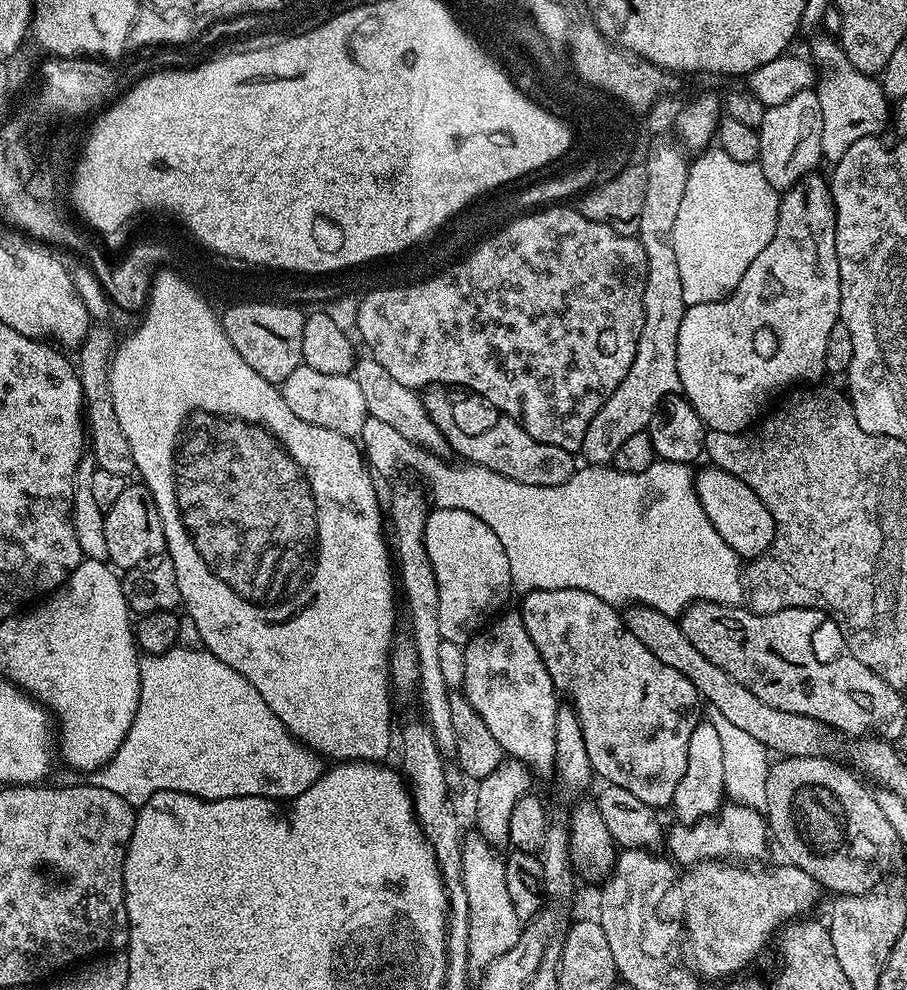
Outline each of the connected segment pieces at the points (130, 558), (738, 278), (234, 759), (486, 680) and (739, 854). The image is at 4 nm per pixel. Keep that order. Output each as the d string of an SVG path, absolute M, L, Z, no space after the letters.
M142 482L135 483L125 483L121 496L104 514L108 560L120 570L139 568L157 559L166 548L158 506L148 487Z
M718 146L709 147L697 156L700 157L688 165L686 194L682 194L678 218L674 218L672 231L674 258L678 258L678 274L682 278L685 305L718 302L729 296L738 282L742 282L742 274L746 274L750 262L754 262L754 258L766 250L770 238L774 238L780 213L781 193L770 186L770 182L766 182L766 174L762 174L759 163L734 162L734 158L730 158L730 154Z
M177 646L166 654L145 655L141 659L138 710L132 715L132 724L128 728L126 738L122 738L122 746L118 746L118 750L108 759L108 763L103 764L101 768L97 768L95 772L91 773L90 783L102 790L110 790L110 794L118 794L118 798L122 798L133 806L145 804L147 800L154 798L154 794L159 792L185 792L203 800L264 796L267 800L287 802L294 799L298 794L310 790L310 786L314 786L314 782L320 777L322 771L320 763L322 763L321 757L313 752L308 745L300 743L289 732L286 725L278 718L278 714L274 714L274 710L270 710L270 706L266 706L266 702L262 702L262 694L258 694L258 690L254 690L254 686L250 686L250 682L246 682L246 678L242 678L242 674L238 674L238 670L226 666L226 662L218 659L213 652Z
M505 611L501 620L493 619L483 630L476 633L467 644L463 645L465 656L465 680L462 695L478 710L482 722L490 729L490 734L502 746L502 750L511 759L522 761L532 769L537 777L551 777L555 766L555 720L558 709L558 693L552 685L550 674L534 646L526 626L515 611Z
M725 802L721 804L719 812L716 813L715 816L708 816L705 820L699 820L698 822L694 822L693 824L681 824L679 822L673 823L673 828L670 829L670 827L667 829L666 832L666 849L668 848L667 855L671 857L673 861L677 865L684 864L683 866L693 866L693 865L699 865L703 863L704 861L732 861L732 862L752 862L748 860L756 860L759 858L760 855L763 854L764 851L767 850L768 844L770 848L770 833L768 830L768 826L765 820L765 817L761 815L759 811L755 808L747 808L744 805L735 804L733 802Z

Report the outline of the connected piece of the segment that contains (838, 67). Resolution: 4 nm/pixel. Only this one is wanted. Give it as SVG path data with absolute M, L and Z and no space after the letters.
M818 36L811 46L811 59L823 72L816 84L822 109L823 159L836 163L859 138L875 135L890 120L890 102L879 81L869 73L858 72L845 56L835 37Z

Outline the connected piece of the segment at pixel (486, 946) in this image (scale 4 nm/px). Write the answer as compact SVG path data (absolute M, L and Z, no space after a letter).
M475 830L463 833L462 845L462 886L465 887L469 907L468 970L472 974L483 974L494 958L502 958L502 954L518 942L522 922L518 914L514 914L514 905L506 887L505 857Z

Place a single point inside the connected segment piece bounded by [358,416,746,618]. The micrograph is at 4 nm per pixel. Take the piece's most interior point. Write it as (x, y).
(643, 539)

